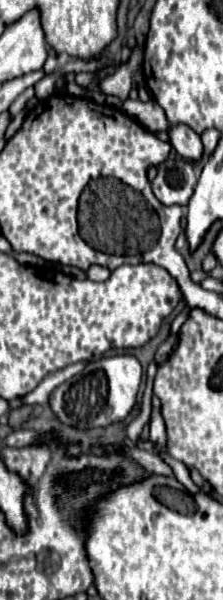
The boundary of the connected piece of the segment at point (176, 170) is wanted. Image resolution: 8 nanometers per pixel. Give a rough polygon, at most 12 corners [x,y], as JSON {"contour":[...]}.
{"contour":[[187,160],[159,166],[153,192],[163,206],[187,204],[195,170]]}

